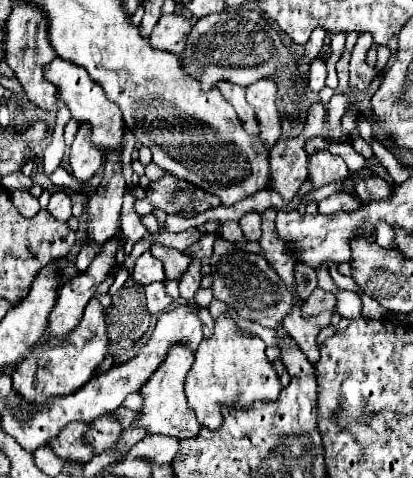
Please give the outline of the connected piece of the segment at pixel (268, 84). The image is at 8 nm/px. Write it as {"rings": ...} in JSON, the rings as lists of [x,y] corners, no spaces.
{"rings":[[[259,79],[247,87],[247,101],[257,113],[257,121],[267,145],[275,145],[281,137],[281,119],[277,109],[277,85],[273,79]]]}

